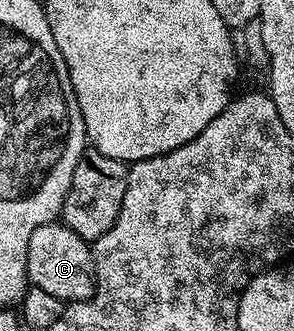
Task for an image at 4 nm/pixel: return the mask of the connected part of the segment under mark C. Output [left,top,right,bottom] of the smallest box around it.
[26,220,96,302]

